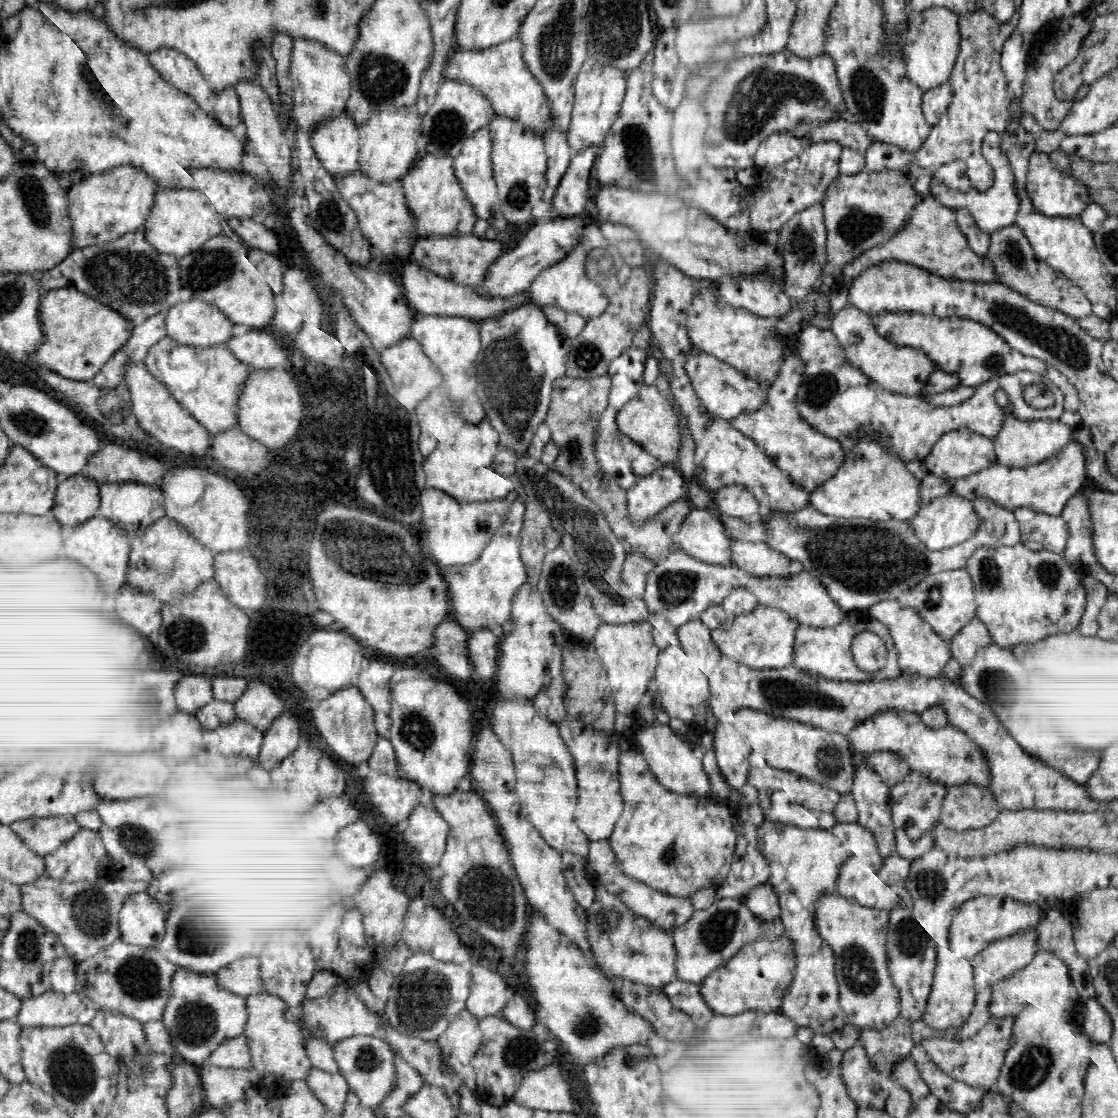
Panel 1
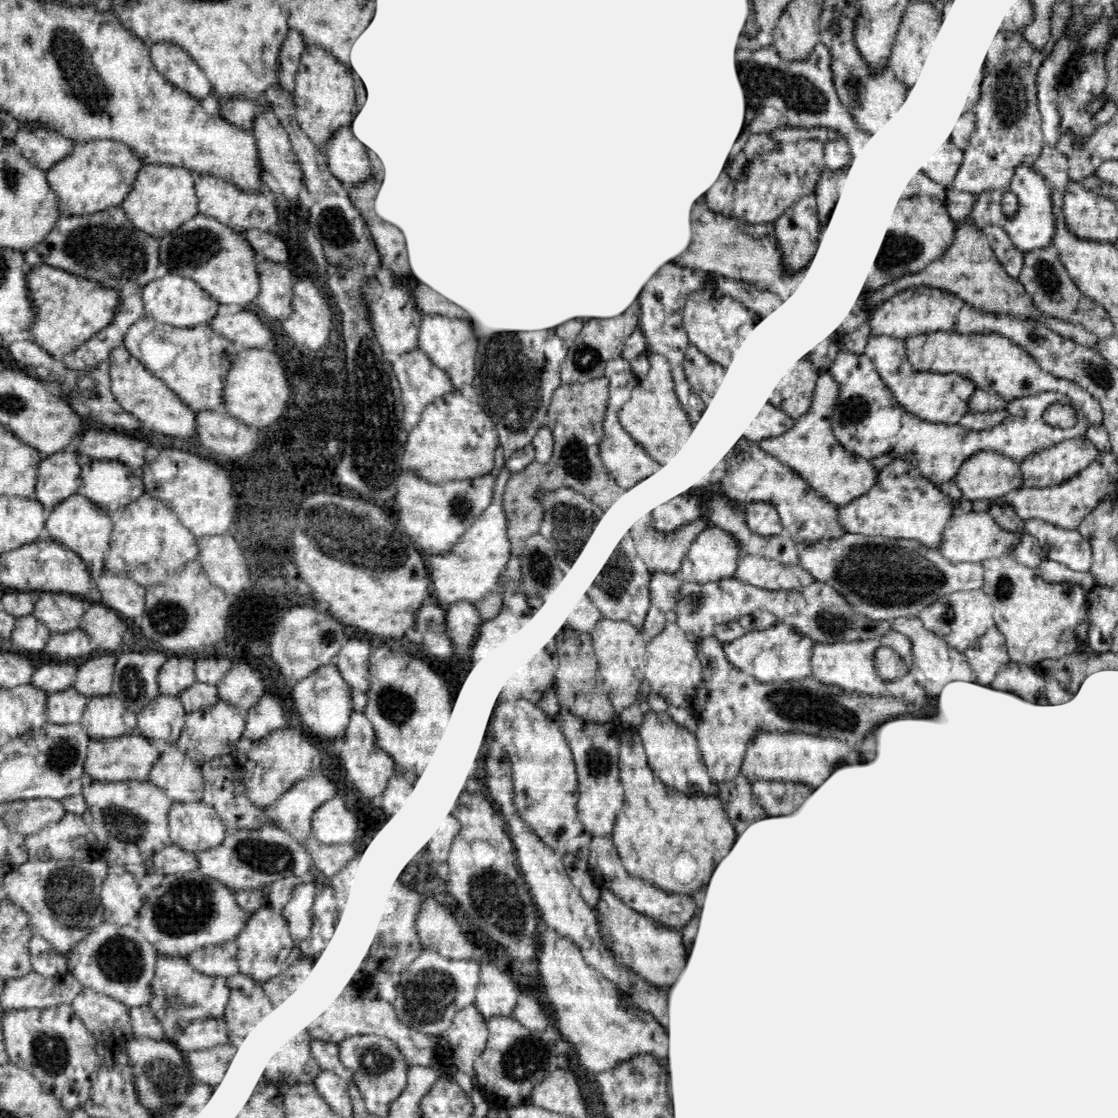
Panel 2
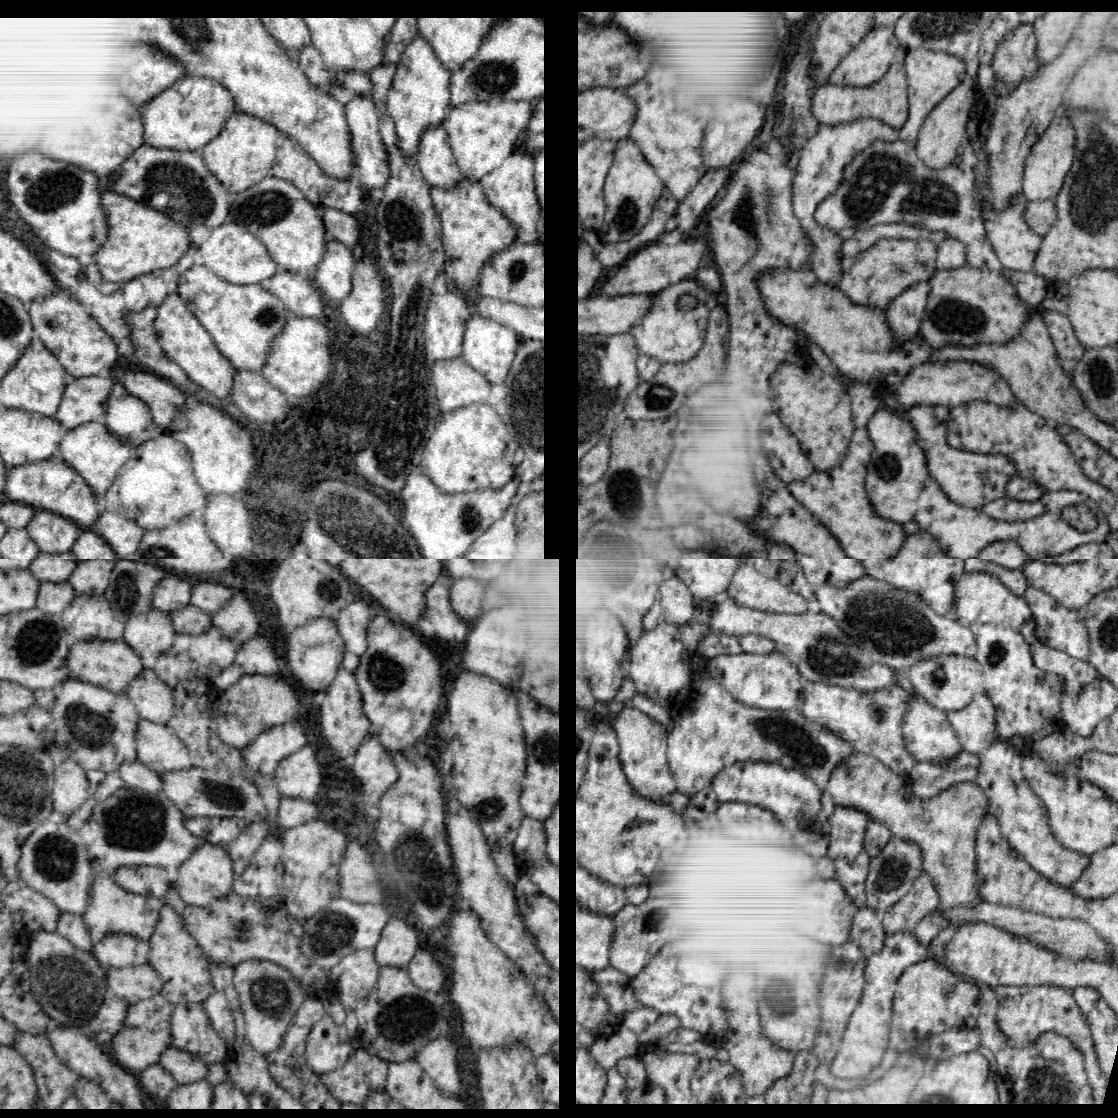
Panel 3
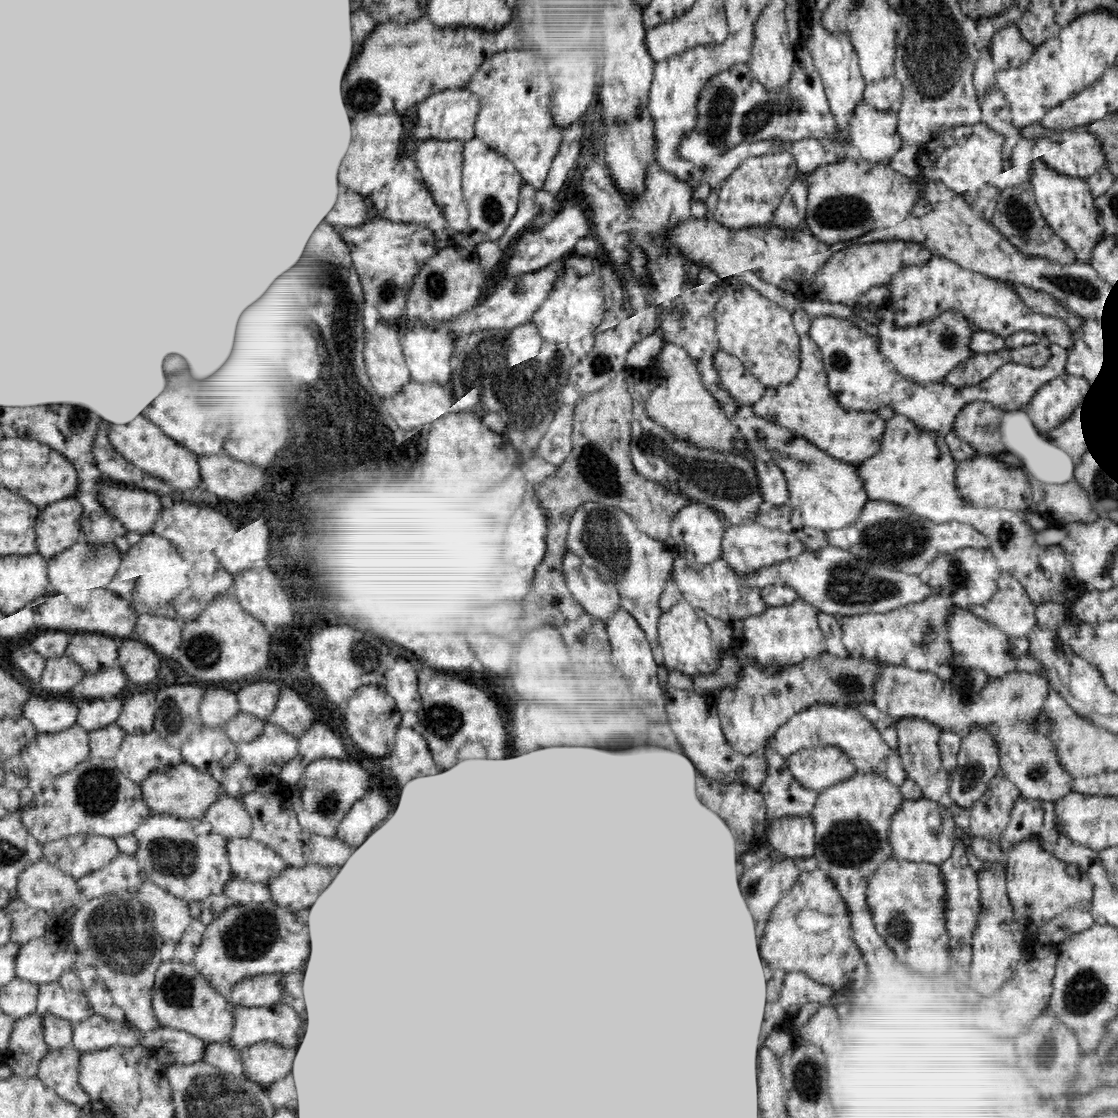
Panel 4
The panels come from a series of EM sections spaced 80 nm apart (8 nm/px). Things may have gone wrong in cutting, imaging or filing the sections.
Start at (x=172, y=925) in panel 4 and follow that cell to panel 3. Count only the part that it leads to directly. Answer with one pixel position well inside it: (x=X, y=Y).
(x=71, y=787)

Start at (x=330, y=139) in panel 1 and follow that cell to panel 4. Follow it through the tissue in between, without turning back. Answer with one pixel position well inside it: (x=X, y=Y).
(x=348, y=213)

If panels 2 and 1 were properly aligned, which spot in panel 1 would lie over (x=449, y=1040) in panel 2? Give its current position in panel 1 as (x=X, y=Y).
(x=445, y=1040)

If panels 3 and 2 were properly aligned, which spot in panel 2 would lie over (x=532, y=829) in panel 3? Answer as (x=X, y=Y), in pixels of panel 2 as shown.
(x=604, y=847)

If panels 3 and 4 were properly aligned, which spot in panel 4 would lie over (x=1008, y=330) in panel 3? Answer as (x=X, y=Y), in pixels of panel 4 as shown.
(x=889, y=211)

